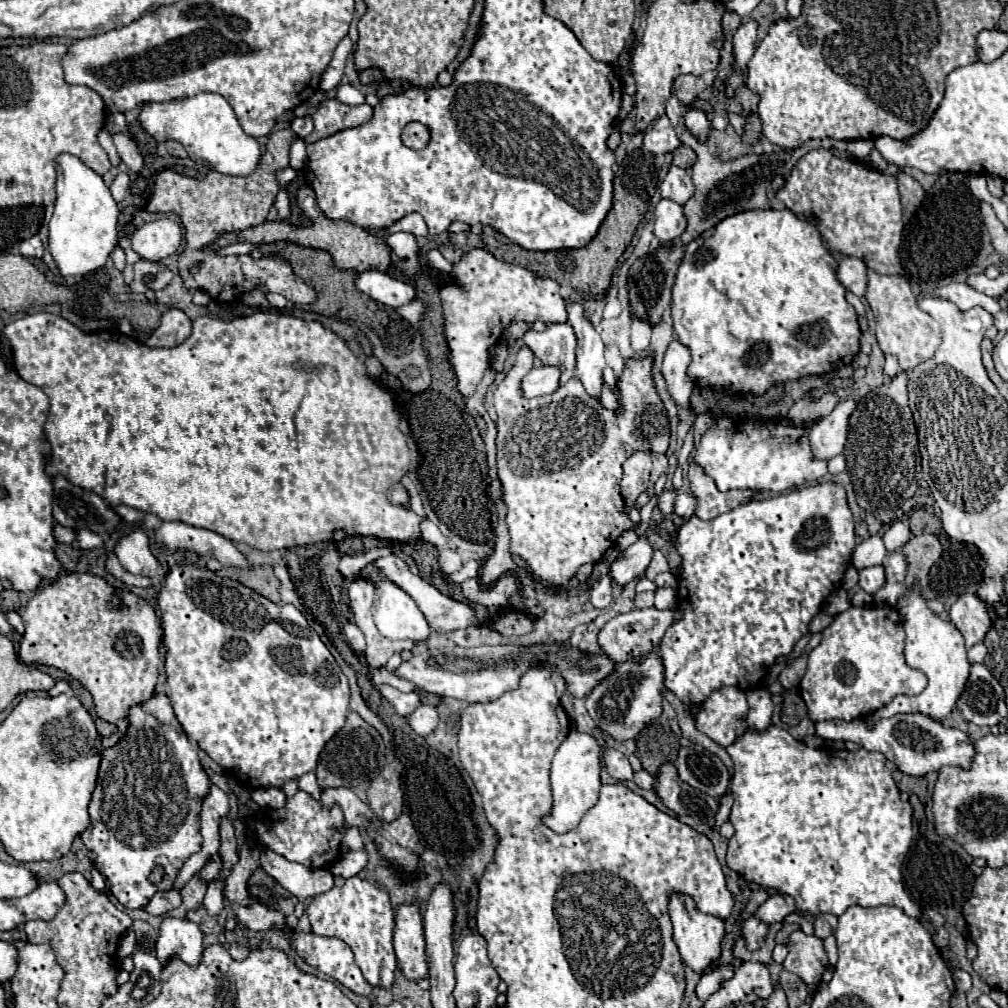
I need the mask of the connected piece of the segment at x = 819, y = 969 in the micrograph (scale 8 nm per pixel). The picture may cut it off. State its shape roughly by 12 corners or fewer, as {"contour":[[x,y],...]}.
{"contour":[[794,931],[784,967],[804,985],[828,963],[822,939]]}

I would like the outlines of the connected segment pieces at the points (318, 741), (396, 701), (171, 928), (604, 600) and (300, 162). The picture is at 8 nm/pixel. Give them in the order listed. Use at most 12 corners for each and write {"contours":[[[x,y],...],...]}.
{"contours":[[[194,565],[166,695],[246,787],[316,769],[350,685],[294,605]],[[376,685],[398,715],[420,707],[416,693],[400,693],[390,685]],[[166,917],[156,959],[196,967],[204,935],[188,919]],[[604,575],[592,589],[590,603],[604,609],[612,603],[612,583]],[[296,139],[290,147],[290,167],[304,169],[306,145]]]}

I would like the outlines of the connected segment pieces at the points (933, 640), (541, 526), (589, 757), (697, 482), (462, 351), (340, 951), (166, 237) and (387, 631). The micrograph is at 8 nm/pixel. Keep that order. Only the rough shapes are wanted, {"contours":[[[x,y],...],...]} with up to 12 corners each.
{"contours":[[[920,589],[898,599],[906,663],[928,677],[866,723],[898,713],[942,721],[968,681],[964,637]],[[652,357],[620,413],[574,377],[494,391],[510,553],[566,585],[632,529],[622,463],[668,449]],[[570,731],[552,769],[542,823],[572,831],[598,801],[600,747]],[[696,461],[690,491],[696,517],[718,517],[754,497],[754,491],[718,491]],[[470,249],[440,289],[456,389],[512,321],[566,323],[554,279]],[[290,931],[308,965],[358,995],[370,995],[350,947],[338,937]],[[162,217],[132,235],[132,249],[162,261],[182,243],[180,223]],[[374,583],[372,615],[388,639],[424,641],[430,627],[396,583]]]}

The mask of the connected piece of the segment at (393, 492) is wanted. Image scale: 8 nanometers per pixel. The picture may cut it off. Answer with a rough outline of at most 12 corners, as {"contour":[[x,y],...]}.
{"contour":[[402,483],[390,489],[390,501],[394,505],[408,507],[408,491]]}

